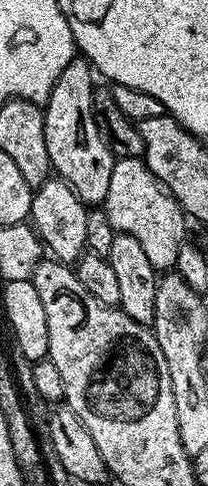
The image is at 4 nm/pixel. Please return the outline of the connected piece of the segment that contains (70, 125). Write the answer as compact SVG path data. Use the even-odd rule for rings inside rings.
M74 56L73 62L65 68L55 83L49 100L43 106L45 115L45 138L47 155L51 155L53 173L66 181L79 195L86 206L100 206L107 199L111 171L114 163L113 152L103 143L99 127L93 114L93 90L95 70L84 56Z

